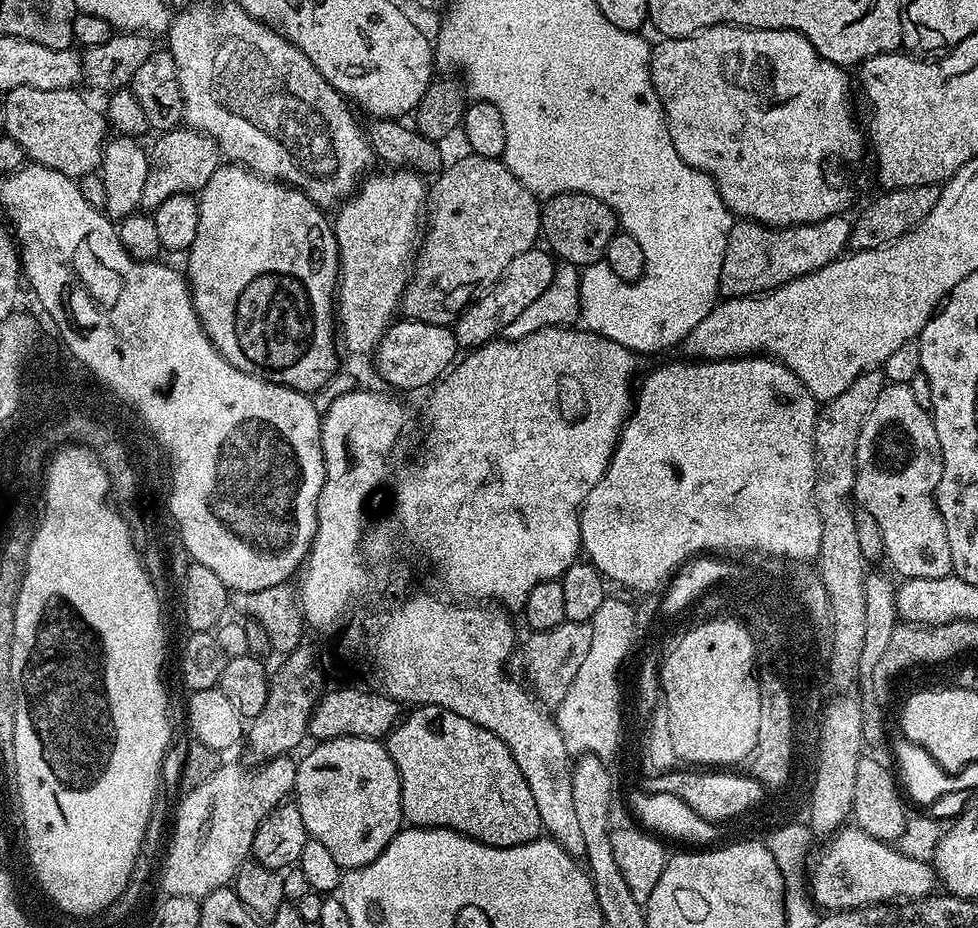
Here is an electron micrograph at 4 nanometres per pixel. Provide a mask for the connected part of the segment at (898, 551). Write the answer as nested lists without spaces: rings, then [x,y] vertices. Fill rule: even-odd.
[[[888,384],[878,394],[870,414],[866,414],[866,422],[862,422],[862,430],[858,434],[858,450],[856,451],[856,487],[854,489],[854,500],[857,505],[870,514],[874,514],[874,522],[878,522],[878,530],[882,530],[882,542],[884,543],[884,556],[886,560],[892,563],[891,571],[897,577],[904,580],[913,580],[914,578],[946,578],[953,575],[952,559],[950,558],[950,542],[946,538],[946,526],[940,517],[940,511],[936,505],[936,487],[942,478],[942,450],[938,446],[938,434],[934,430],[934,422],[929,409],[918,406],[908,385],[906,384]]]

